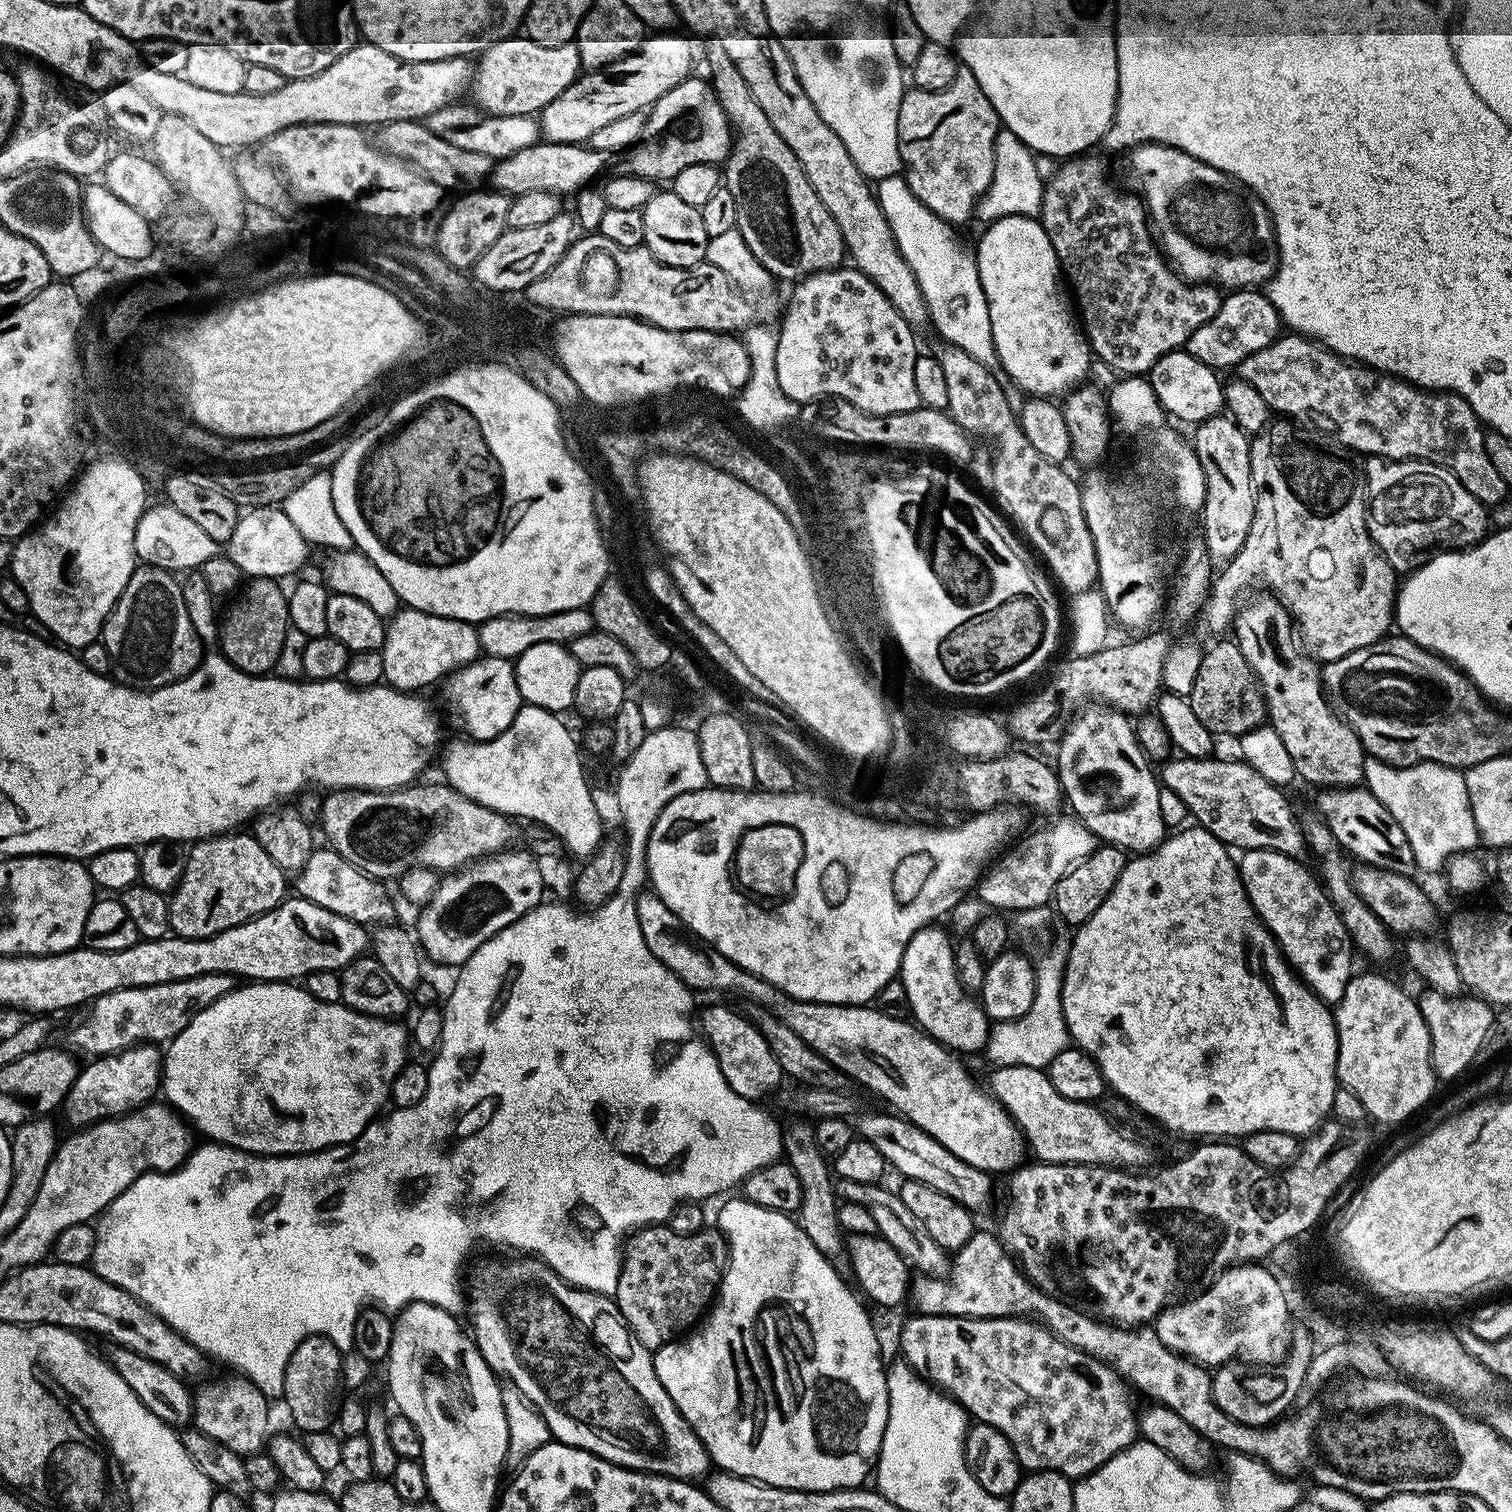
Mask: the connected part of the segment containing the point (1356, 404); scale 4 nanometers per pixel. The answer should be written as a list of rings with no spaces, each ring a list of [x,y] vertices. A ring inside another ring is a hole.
[[[1299,334],[1281,335],[1280,339],[1266,346],[1266,350],[1250,354],[1238,365],[1238,376],[1250,382],[1250,386],[1254,386],[1254,390],[1266,398],[1273,413],[1291,418],[1297,425],[1309,424],[1333,436],[1344,448],[1365,452],[1363,455],[1368,458],[1425,460],[1442,466],[1455,474],[1458,482],[1462,482],[1462,486],[1466,486],[1466,490],[1470,490],[1470,494],[1474,494],[1474,498],[1478,498],[1485,506],[1500,504],[1504,495],[1509,495],[1510,489],[1506,482],[1502,482],[1497,468],[1486,455],[1485,425],[1481,424],[1472,407],[1456,392],[1428,391],[1409,384],[1399,376],[1389,376],[1375,368],[1357,366],[1325,348],[1323,344],[1317,344],[1315,340]]]

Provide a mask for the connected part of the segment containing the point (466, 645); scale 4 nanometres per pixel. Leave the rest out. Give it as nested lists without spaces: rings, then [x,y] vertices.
[[[407,606],[389,619],[380,653],[385,685],[409,694],[422,692],[436,681],[439,683],[449,673],[479,659],[482,654],[475,625]]]

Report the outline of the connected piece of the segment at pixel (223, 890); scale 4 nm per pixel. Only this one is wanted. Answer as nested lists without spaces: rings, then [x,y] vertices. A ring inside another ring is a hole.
[[[221,834],[210,836],[206,840],[195,841],[188,852],[188,861],[182,864],[184,873],[176,887],[168,896],[168,927],[175,935],[191,940],[210,938],[222,930],[230,930],[239,924],[245,924],[247,920],[253,920],[255,916],[261,916],[263,912],[269,912],[285,899],[284,869],[278,867],[262,850],[255,836],[245,834]]]

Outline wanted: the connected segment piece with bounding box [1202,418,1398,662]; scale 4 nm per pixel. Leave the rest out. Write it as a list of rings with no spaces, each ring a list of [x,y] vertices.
[[[1276,418],[1273,419],[1270,423],[1268,423],[1265,428],[1258,434],[1253,435],[1250,440],[1250,470],[1252,471],[1252,485],[1256,487],[1256,505],[1254,506],[1254,522],[1250,522],[1250,534],[1246,534],[1246,542],[1242,546],[1242,550],[1233,558],[1233,560],[1228,561],[1227,564],[1223,565],[1222,571],[1224,572],[1215,577],[1212,581],[1212,586],[1208,594],[1208,600],[1204,603],[1204,607],[1202,609],[1202,621],[1204,620],[1204,624],[1209,628],[1212,632],[1220,632],[1216,634],[1224,634],[1227,630],[1229,631],[1230,625],[1233,623],[1234,617],[1238,611],[1238,603],[1236,604],[1236,599],[1239,598],[1240,592],[1244,592],[1248,587],[1251,586],[1255,580],[1260,580],[1263,576],[1268,576],[1268,588],[1267,591],[1271,593],[1271,595],[1275,596],[1277,600],[1282,601],[1284,607],[1288,609],[1292,614],[1292,618],[1295,624],[1295,627],[1298,629],[1298,640],[1301,645],[1306,649],[1307,655],[1311,656],[1313,660],[1317,662],[1331,662],[1333,660],[1337,660],[1338,658],[1342,658],[1346,654],[1350,654],[1354,650],[1362,650],[1366,646],[1370,646],[1374,642],[1378,642],[1379,640],[1384,639],[1385,636],[1389,635],[1390,629],[1394,624],[1394,613],[1396,610],[1396,593],[1398,591],[1398,576],[1394,571],[1391,564],[1388,563],[1387,558],[1385,558],[1382,553],[1380,553],[1379,548],[1377,548],[1374,541],[1372,541],[1372,536],[1368,533],[1368,481],[1364,474],[1364,469],[1361,467],[1359,463],[1351,464],[1348,460],[1343,460],[1340,456],[1327,456],[1324,452],[1319,452],[1316,448],[1311,448],[1308,444],[1303,444],[1302,441],[1296,437],[1297,429],[1293,427],[1291,423],[1287,419],[1284,418]]]

